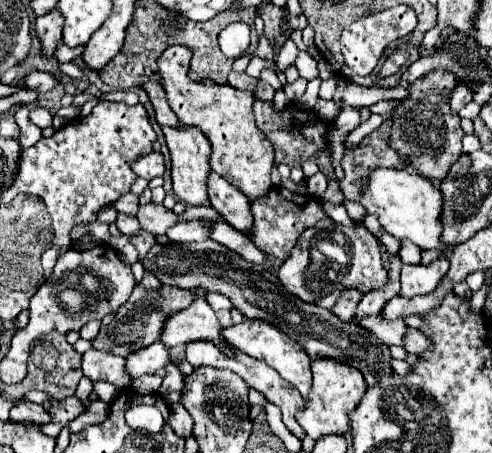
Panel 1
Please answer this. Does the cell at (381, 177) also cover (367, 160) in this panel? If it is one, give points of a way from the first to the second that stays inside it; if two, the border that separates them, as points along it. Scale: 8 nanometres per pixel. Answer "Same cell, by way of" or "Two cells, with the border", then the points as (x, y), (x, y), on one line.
Two cells, with the border (360, 202), (362, 180), (366, 180), (366, 176), (369, 176), (370, 172), (374, 169), (379, 167), (397, 168), (399, 170), (409, 168)

